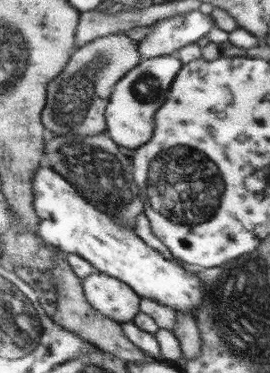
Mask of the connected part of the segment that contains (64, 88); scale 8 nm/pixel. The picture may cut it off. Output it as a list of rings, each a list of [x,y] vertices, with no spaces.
[[[120,31],[118,34],[105,36],[77,48],[70,59],[69,66],[65,72],[54,80],[49,87],[49,104],[44,112],[45,125],[52,129],[57,136],[67,136],[70,132],[82,136],[98,136],[109,130],[107,110],[118,84],[128,76],[143,60],[140,50],[141,42],[131,39],[128,32]]]

